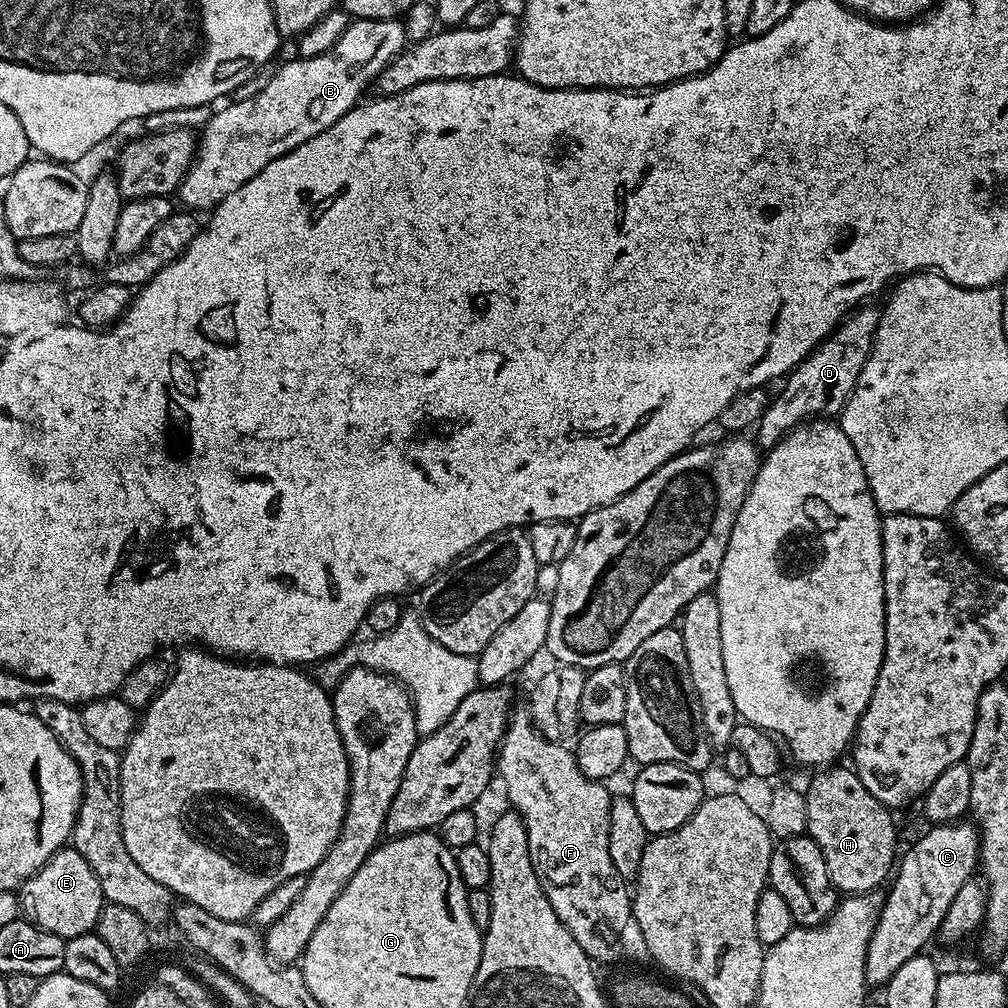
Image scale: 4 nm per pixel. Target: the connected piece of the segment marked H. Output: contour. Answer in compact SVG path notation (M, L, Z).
M828 766L820 772L812 781L809 782L808 788L804 792L804 801L806 802L806 822L808 823L807 835L816 843L818 850L822 850L822 858L826 858L826 874L830 874L830 882L837 893L847 894L850 896L862 896L865 894L875 893L875 888L880 883L887 881L893 875L894 865L898 860L898 848L896 852L896 824L892 821L893 813L882 802L878 802L878 798L874 798L874 794L870 794L870 790L866 790L866 786L862 786L862 778L858 778L858 774L851 767L840 768L841 766Z

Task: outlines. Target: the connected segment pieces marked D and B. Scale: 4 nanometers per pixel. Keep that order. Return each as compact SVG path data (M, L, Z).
M865 302L853 308L840 321L840 325L794 371L788 373L783 381L783 384L785 383L784 389L777 396L773 395L771 397L768 409L754 429L754 443L757 448L761 450L773 448L787 432L794 430L798 425L823 416L836 418L844 411L846 402L858 382L858 374L862 374L862 366L866 366L866 358L870 358L872 340L876 337L876 331L878 330L881 309L879 307L875 308L872 304L875 303Z
M356 18L351 23L352 25L325 52L320 52L317 56L308 56L305 60L285 59L283 61L285 64L253 96L248 96L245 100L233 99L228 102L233 102L233 104L225 103L220 106L225 106L225 108L215 109L217 112L209 118L204 133L202 131L199 133L196 156L192 159L192 165L188 167L188 173L184 175L184 180L178 189L178 197L180 196L181 202L184 203L181 205L185 209L211 210L215 208L222 202L222 198L226 198L226 194L250 182L250 178L254 178L254 174L258 174L270 162L274 162L274 158L282 158L282 154L322 134L322 130L334 126L338 118L342 118L351 108L361 103L363 96L360 95L368 87L371 89L379 78L380 71L398 53L404 51L406 39L404 40L404 28L400 25L399 19L362 20Z

